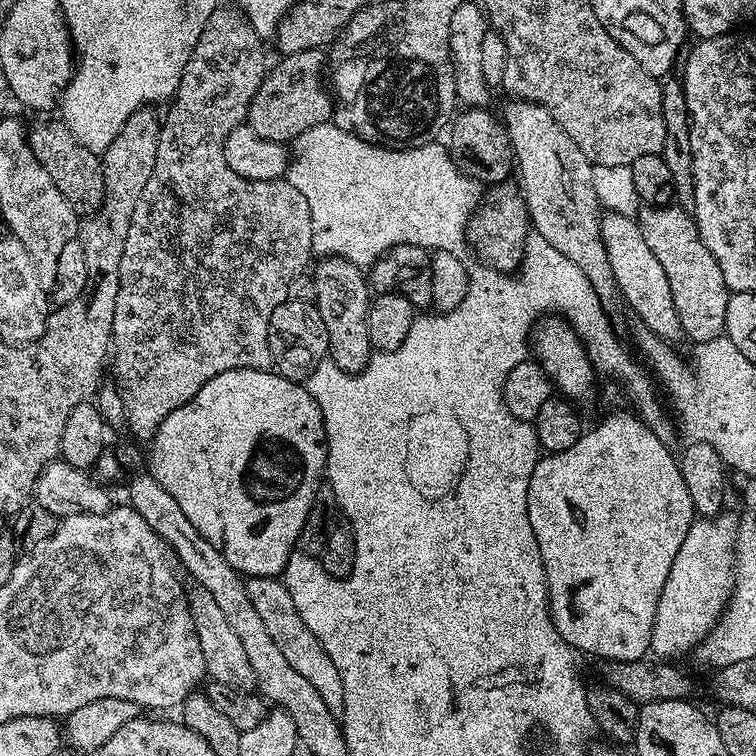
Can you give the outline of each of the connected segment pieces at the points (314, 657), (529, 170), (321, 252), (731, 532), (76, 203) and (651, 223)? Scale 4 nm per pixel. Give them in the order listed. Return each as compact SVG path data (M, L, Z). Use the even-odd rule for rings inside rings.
M254 576L246 583L246 594L250 594L250 602L254 602L254 610L258 610L258 615L262 618L270 638L274 638L274 643L278 650L282 650L286 662L318 690L322 702L330 706L330 710L338 718L344 715L344 687L342 686L342 674L338 674L338 666L330 662L330 654L322 650L322 642L314 638L310 626L302 622L298 615L298 609L294 606L294 598L290 598L290 590L286 590L285 581L274 576Z
M513 99L504 110L502 123L511 142L514 168L520 171L519 191L528 207L528 218L535 235L558 250L590 282L593 293L601 298L616 296L618 289L606 246L602 246L600 217L602 205L596 199L591 176L594 166L574 146L549 111L529 100Z
M335 123L319 124L310 130L306 130L301 136L296 137L290 148L290 163L286 173L287 180L306 198L310 205L310 222L312 223L312 251L317 257L327 258L330 256L342 257L361 268L372 267L394 246L399 244L413 244L424 248L424 240L428 240L428 232L432 228L456 228L467 231L468 220L472 214L466 214L467 220L460 220L460 216L452 216L452 212L460 212L460 200L452 200L452 192L460 196L460 184L452 184L452 172L461 172L460 168L452 161L452 153L443 143L433 142L423 144L417 148L386 148L378 144L370 144L368 141L350 134L346 130L336 127Z
M721 514L711 518L697 518L692 521L690 530L686 530L686 539L682 541L682 546L678 546L678 554L674 554L674 566L670 566L666 586L662 586L662 594L658 598L650 649L653 657L676 658L672 656L680 656L683 652L691 653L696 645L715 628L716 621L723 614L732 596L732 585L736 579L734 553L737 527L738 520L735 515L732 517Z
M48 120L45 124L36 124L33 128L31 125L27 129L28 145L34 158L38 158L38 162L42 162L46 174L50 174L54 186L58 186L58 190L62 190L66 202L70 202L77 217L87 218L102 206L104 170L101 157L95 152L86 150L86 146L78 143L74 134L70 134L70 130L63 122L53 120Z
M644 206L639 209L638 223L642 230L642 238L646 238L646 246L650 246L650 254L658 258L662 271L666 274L666 282L670 282L670 294L674 298L674 310L680 319L680 330L692 342L713 340L724 335L726 322L726 306L730 295L726 282L722 278L722 270L718 270L718 262L714 254L702 242L700 231L696 229L696 221L685 209L679 206Z

